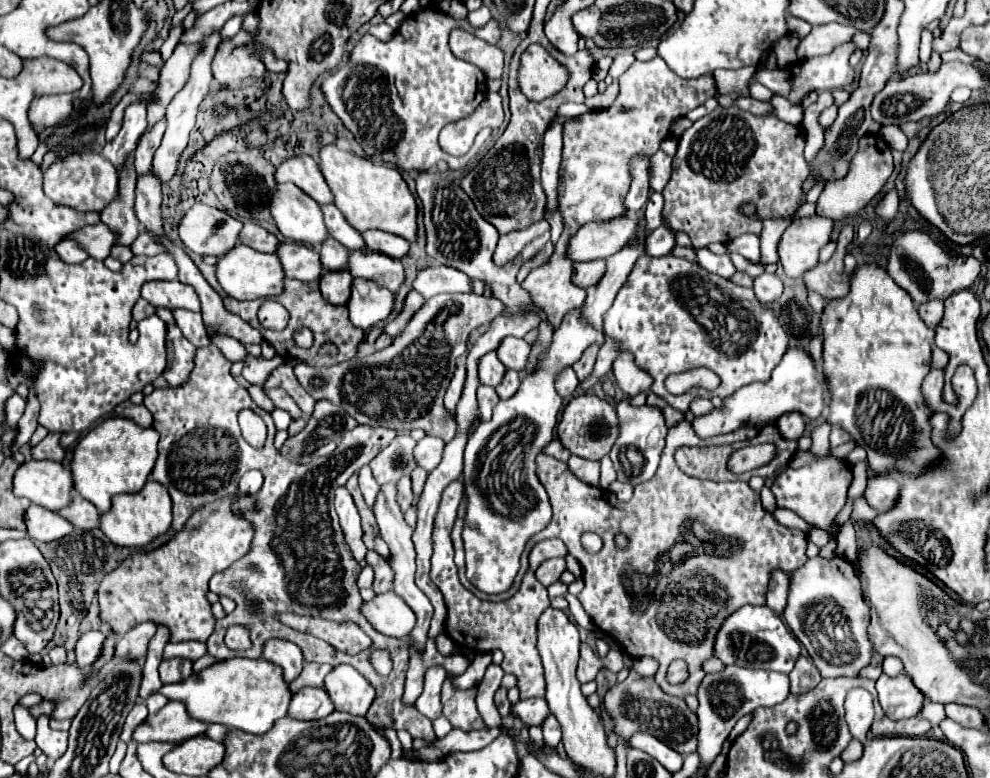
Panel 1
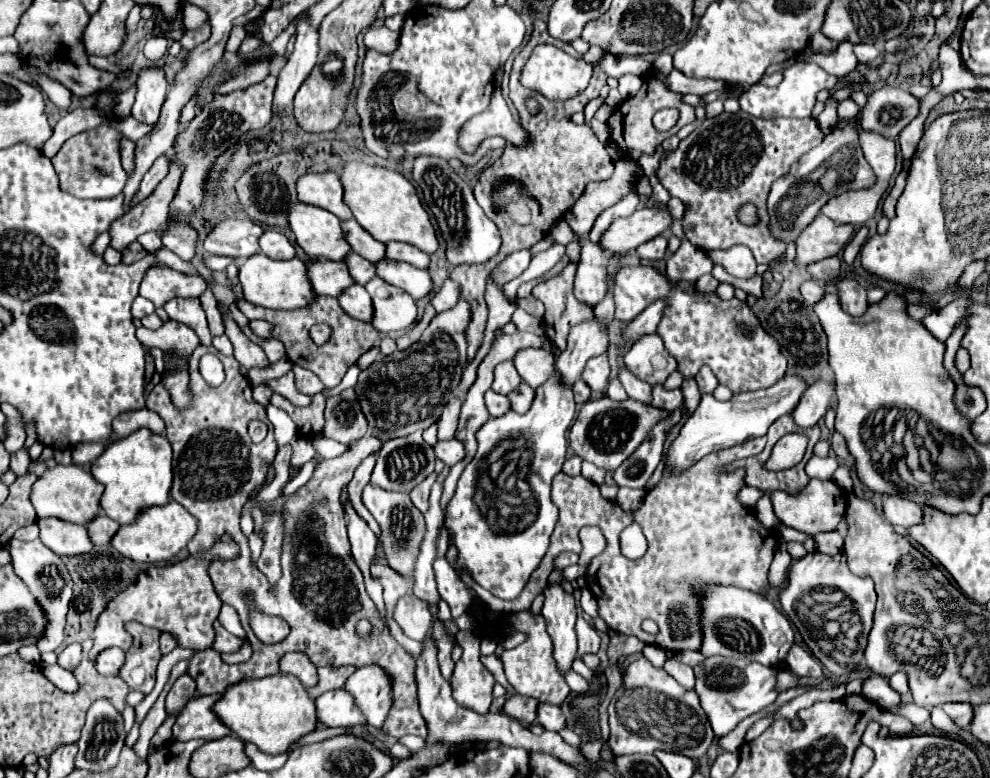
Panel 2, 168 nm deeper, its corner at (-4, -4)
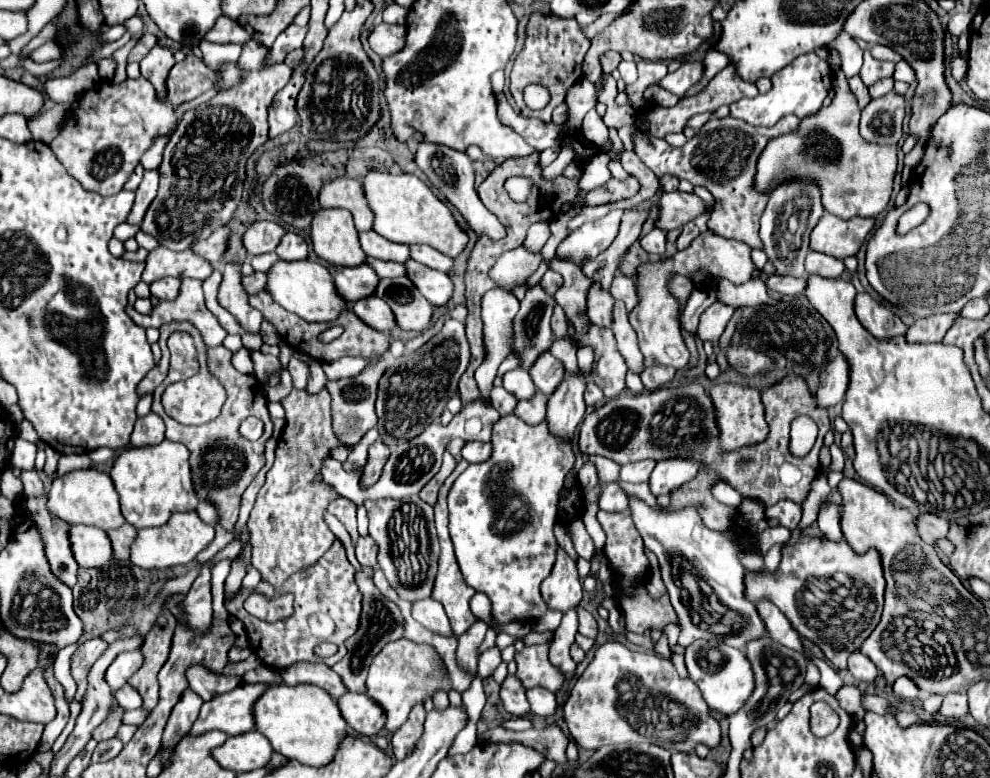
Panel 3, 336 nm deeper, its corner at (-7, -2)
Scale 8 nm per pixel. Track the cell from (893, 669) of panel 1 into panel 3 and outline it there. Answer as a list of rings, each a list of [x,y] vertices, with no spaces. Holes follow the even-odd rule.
[[[899,677],[895,683],[893,683],[893,691],[903,697],[903,699],[917,699],[919,697],[919,689],[917,685],[909,679],[909,677]]]

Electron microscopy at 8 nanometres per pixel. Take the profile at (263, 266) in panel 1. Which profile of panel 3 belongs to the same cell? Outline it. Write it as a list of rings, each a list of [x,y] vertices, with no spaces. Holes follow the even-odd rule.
[[[309,259],[277,261],[265,275],[265,291],[273,297],[273,301],[305,321],[333,321],[347,307],[345,301],[335,293],[329,269],[321,263],[313,263]]]

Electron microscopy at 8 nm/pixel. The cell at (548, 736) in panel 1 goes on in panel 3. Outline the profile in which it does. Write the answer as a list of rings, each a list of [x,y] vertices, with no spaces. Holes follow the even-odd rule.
[[[529,689],[527,699],[531,705],[531,711],[539,717],[551,717],[557,709],[557,699],[553,693],[547,693],[545,689]]]

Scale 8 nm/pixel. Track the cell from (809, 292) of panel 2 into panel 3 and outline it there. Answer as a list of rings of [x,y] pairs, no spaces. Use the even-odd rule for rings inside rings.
[[[771,275],[767,279],[767,289],[769,291],[777,291],[783,295],[797,295],[797,293],[805,293],[805,285],[807,279],[805,277],[787,277],[787,275]]]

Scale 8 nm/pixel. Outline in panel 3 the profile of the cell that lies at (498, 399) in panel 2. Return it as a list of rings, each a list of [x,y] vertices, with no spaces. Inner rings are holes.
[[[493,387],[493,391],[491,391],[491,403],[499,411],[499,415],[509,415],[515,409],[517,399],[511,393],[507,393],[503,387]]]

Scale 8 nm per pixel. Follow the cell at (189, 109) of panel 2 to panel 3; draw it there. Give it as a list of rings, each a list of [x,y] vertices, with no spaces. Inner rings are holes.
[[[161,136],[155,139],[153,145],[144,153],[140,163],[145,170],[152,170],[159,167],[169,136]]]

